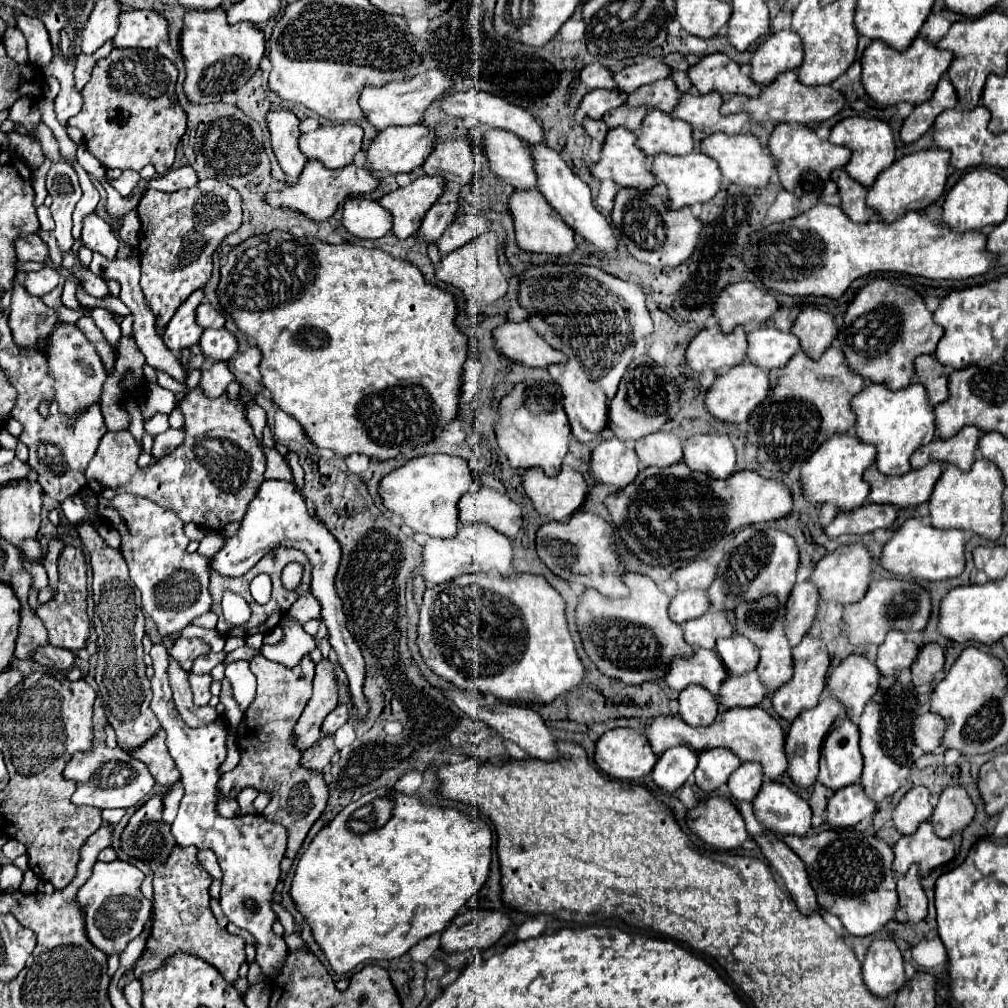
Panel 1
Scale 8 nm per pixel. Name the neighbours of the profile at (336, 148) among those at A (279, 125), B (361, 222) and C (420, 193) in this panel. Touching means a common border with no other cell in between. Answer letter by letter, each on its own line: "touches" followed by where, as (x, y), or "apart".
A: touches (299, 147)
B: apart
C: apart

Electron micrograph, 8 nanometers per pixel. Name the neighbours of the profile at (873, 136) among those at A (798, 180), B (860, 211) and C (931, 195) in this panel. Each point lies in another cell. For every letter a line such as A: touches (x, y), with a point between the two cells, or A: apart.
A: touches (843, 146)
B: touches (853, 179)
C: touches (880, 172)

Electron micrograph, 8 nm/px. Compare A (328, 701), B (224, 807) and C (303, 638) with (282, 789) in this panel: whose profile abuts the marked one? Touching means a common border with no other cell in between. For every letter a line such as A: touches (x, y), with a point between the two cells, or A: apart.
A: touches (301, 712)
B: touches (228, 796)
C: touches (284, 664)

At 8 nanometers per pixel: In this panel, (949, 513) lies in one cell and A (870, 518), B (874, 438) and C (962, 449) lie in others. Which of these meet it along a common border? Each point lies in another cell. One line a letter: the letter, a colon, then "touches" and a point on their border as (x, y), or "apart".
A: apart
B: apart
C: touches (959, 468)

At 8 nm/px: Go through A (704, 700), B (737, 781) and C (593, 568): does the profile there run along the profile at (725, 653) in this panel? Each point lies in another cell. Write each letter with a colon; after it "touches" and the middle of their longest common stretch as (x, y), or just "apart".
A: apart
B: apart
C: apart

